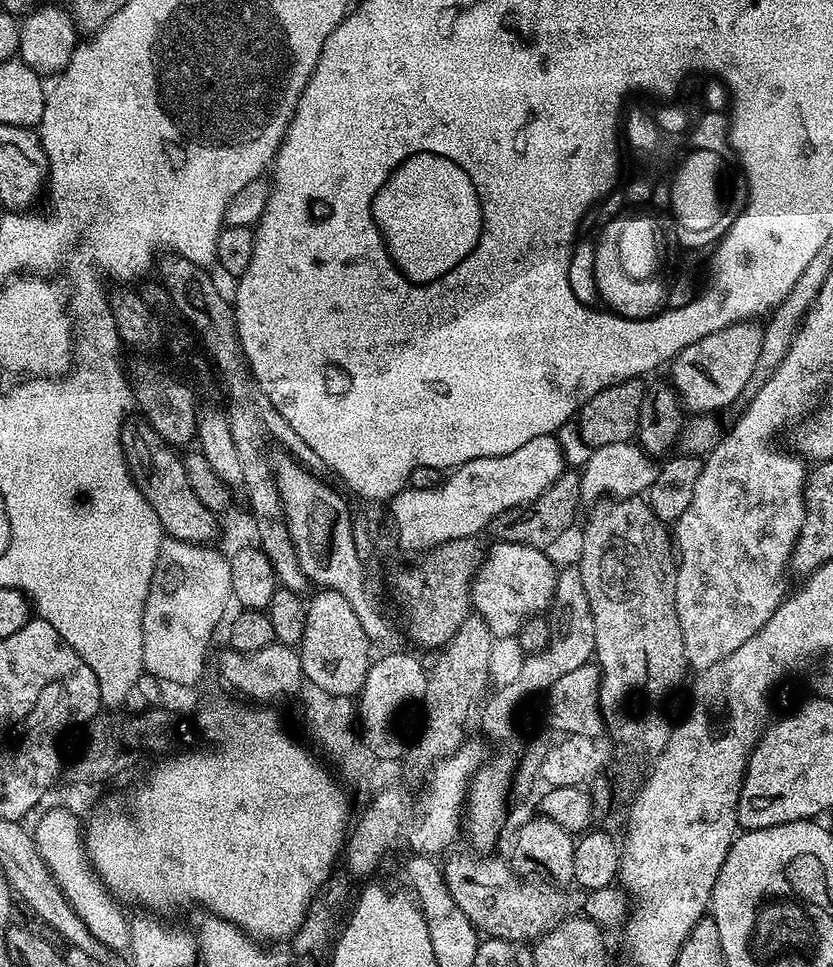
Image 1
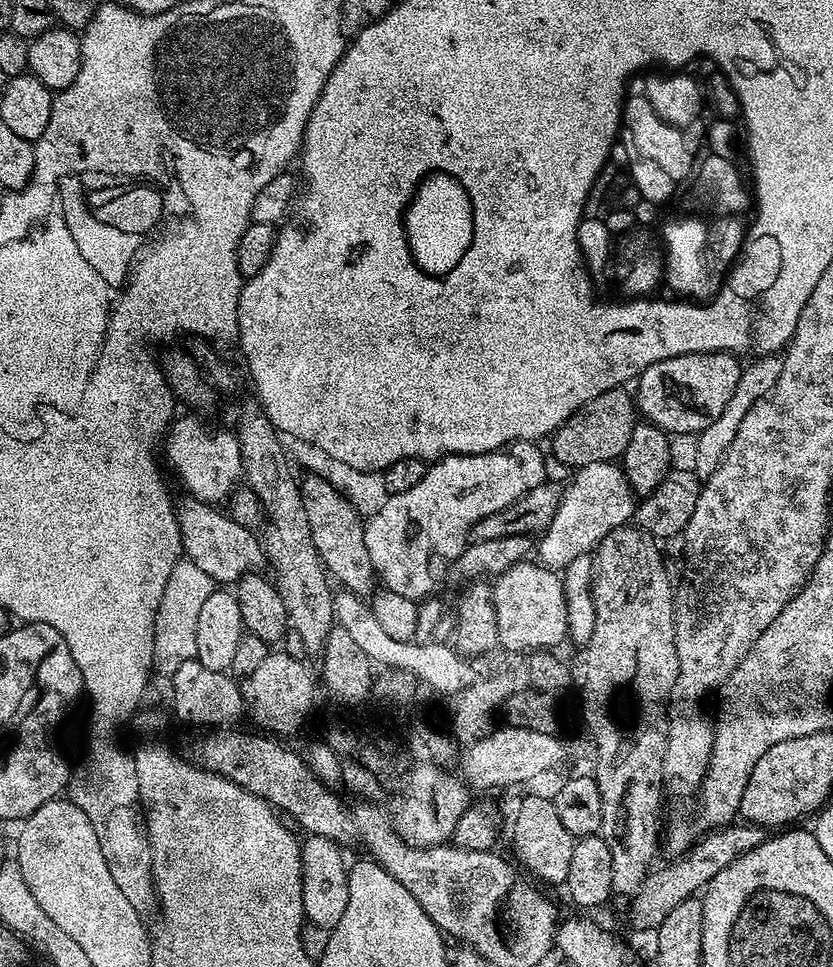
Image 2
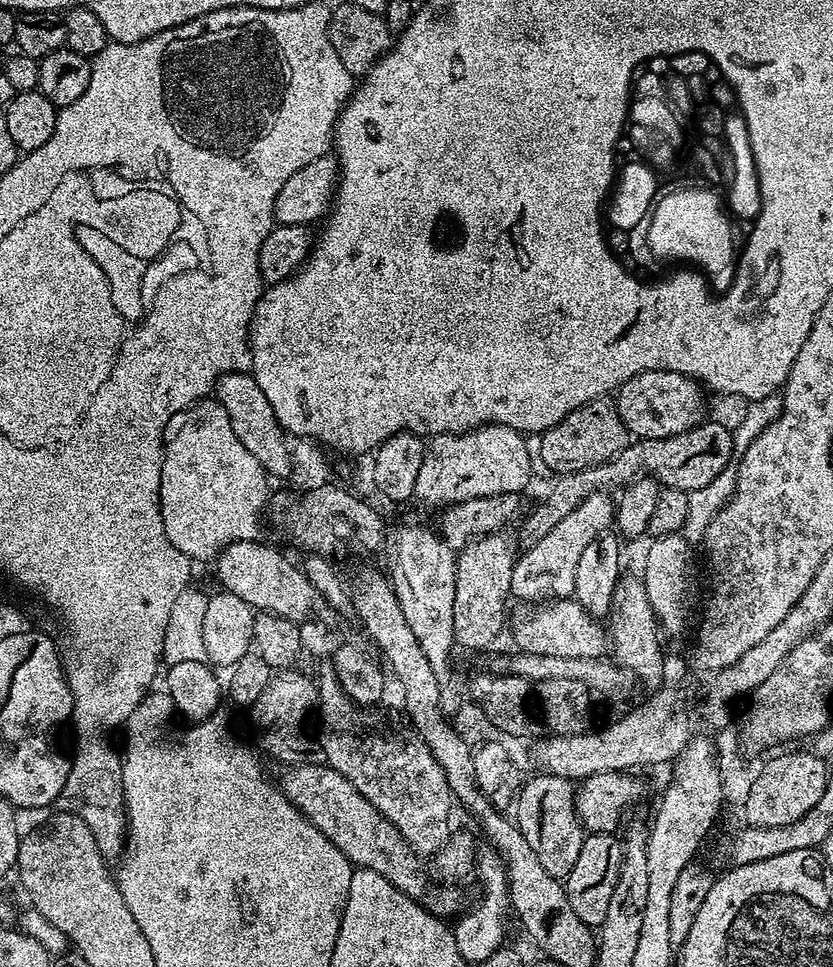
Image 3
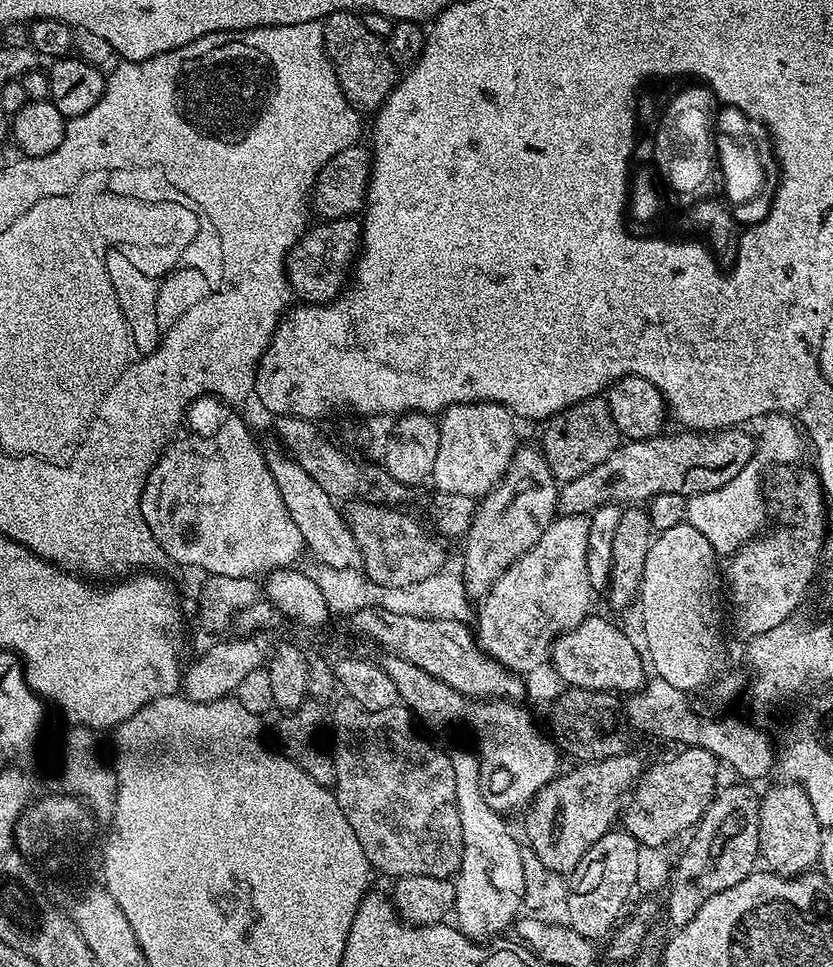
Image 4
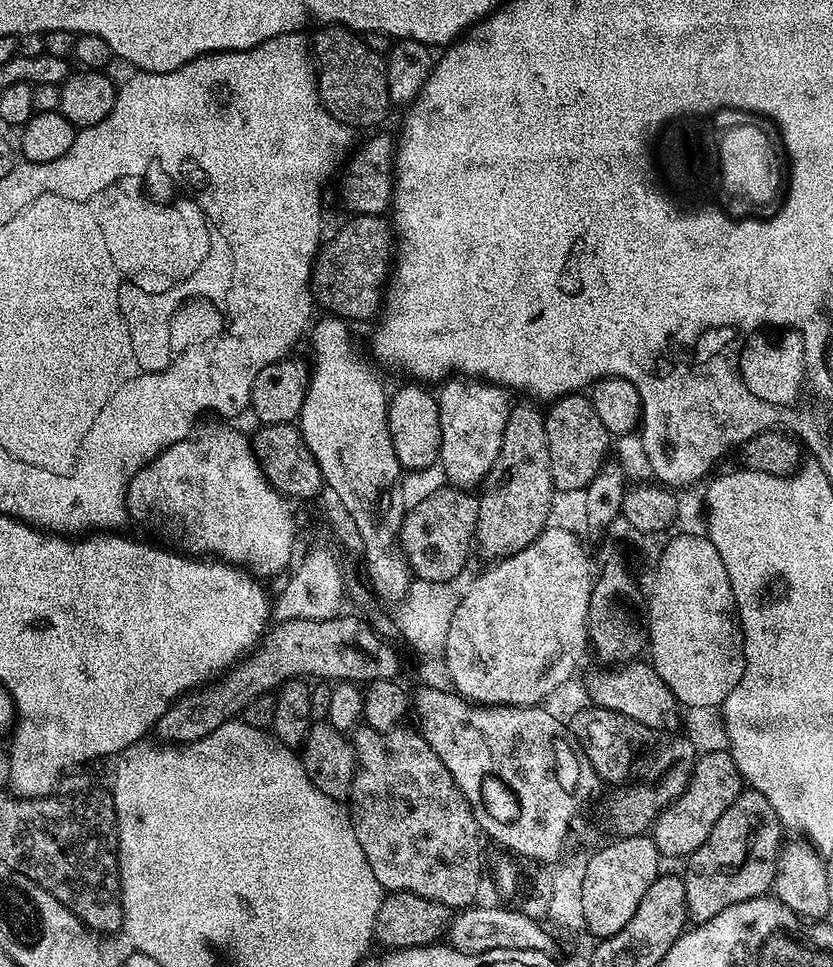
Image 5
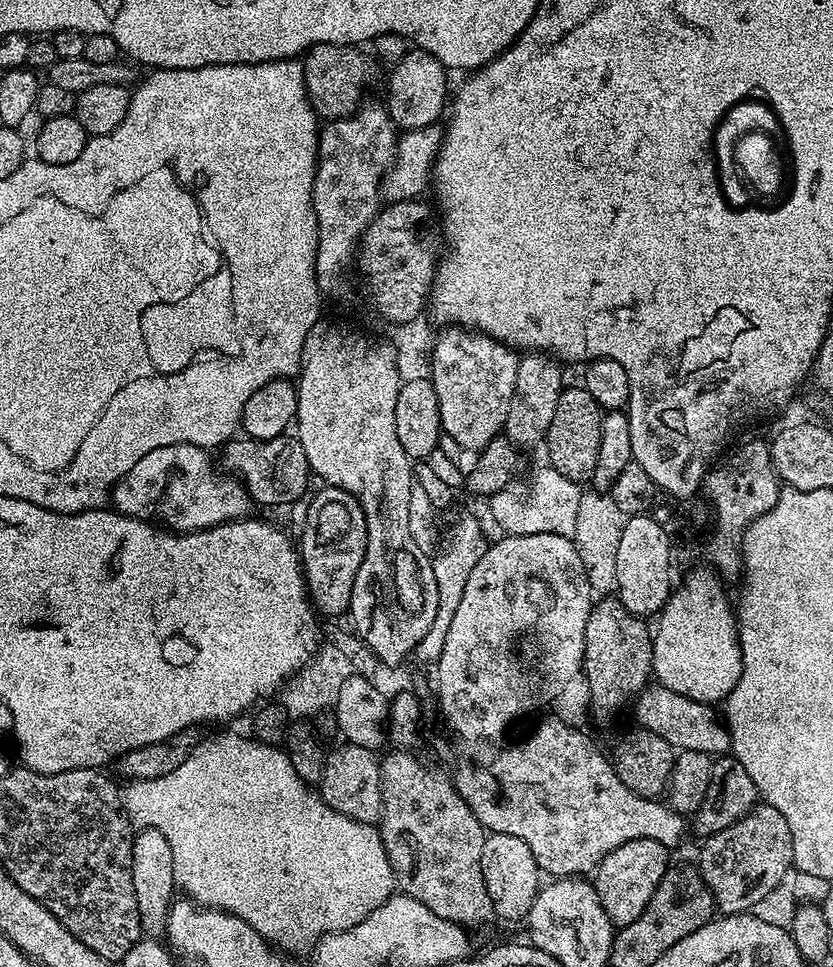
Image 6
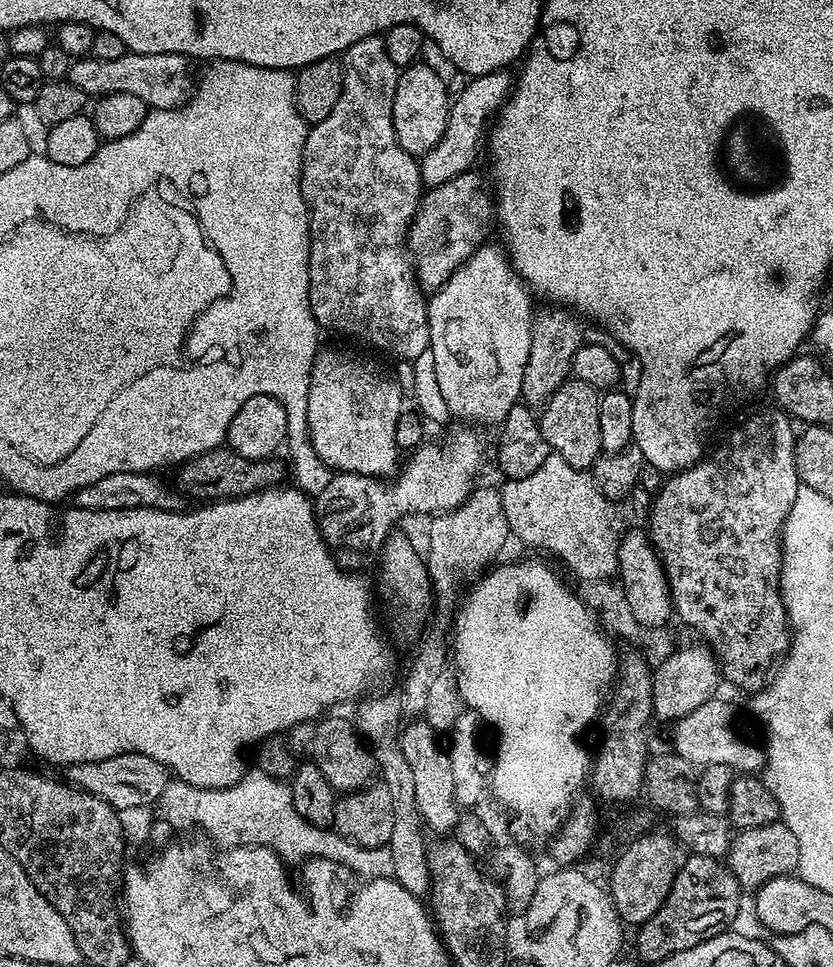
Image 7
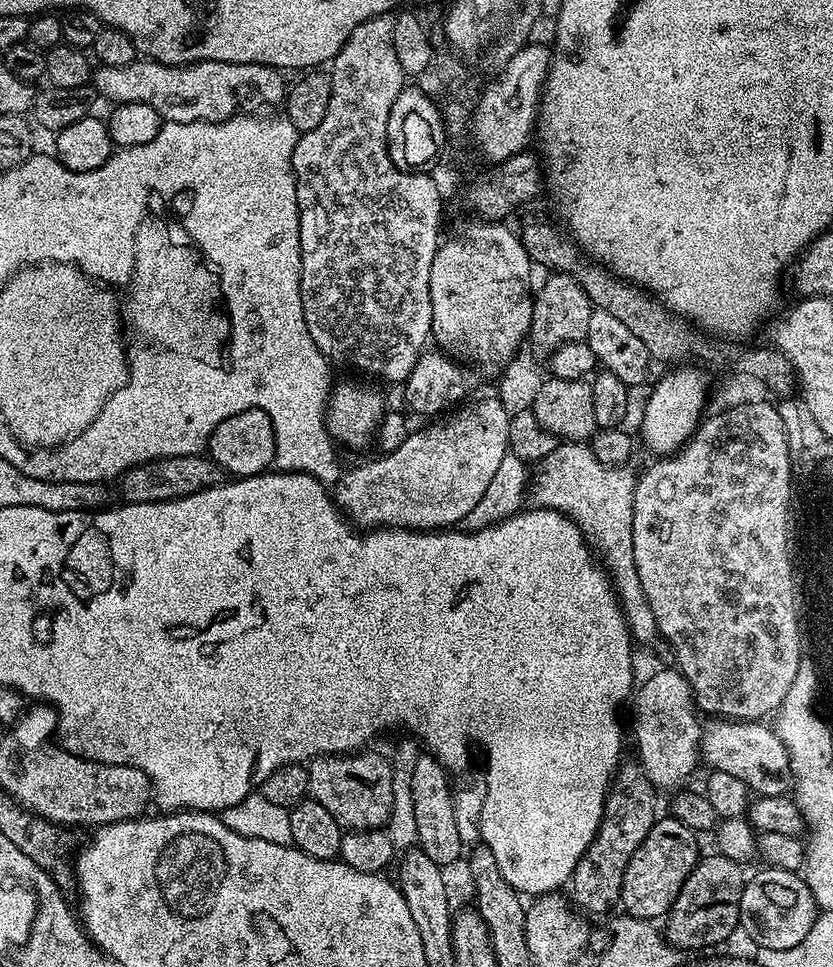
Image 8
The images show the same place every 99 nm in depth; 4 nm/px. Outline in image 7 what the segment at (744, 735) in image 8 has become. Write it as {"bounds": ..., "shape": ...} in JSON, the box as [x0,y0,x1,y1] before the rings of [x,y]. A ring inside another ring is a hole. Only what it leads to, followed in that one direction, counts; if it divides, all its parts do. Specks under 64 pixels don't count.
{"bounds":[671,698,764,774],"shape":[[[709,698],[698,706],[698,710],[690,710],[688,716],[675,721],[672,728],[671,751],[686,758],[693,766],[726,766],[740,774],[756,774],[764,766],[764,749],[759,743],[751,744],[746,737],[740,736],[736,729],[736,716],[732,708],[724,700]]]}

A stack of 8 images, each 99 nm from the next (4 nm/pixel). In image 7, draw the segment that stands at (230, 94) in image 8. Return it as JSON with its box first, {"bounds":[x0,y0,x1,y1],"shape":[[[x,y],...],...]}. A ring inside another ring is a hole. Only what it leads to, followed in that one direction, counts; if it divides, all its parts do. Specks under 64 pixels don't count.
{"bounds":[67,51,194,110],"shape":[[[125,51],[122,58],[98,58],[90,55],[71,61],[67,80],[89,98],[99,98],[110,94],[134,94],[142,98],[149,109],[170,110],[180,108],[194,91],[194,72],[188,69],[189,57],[178,54],[138,54]]]}

